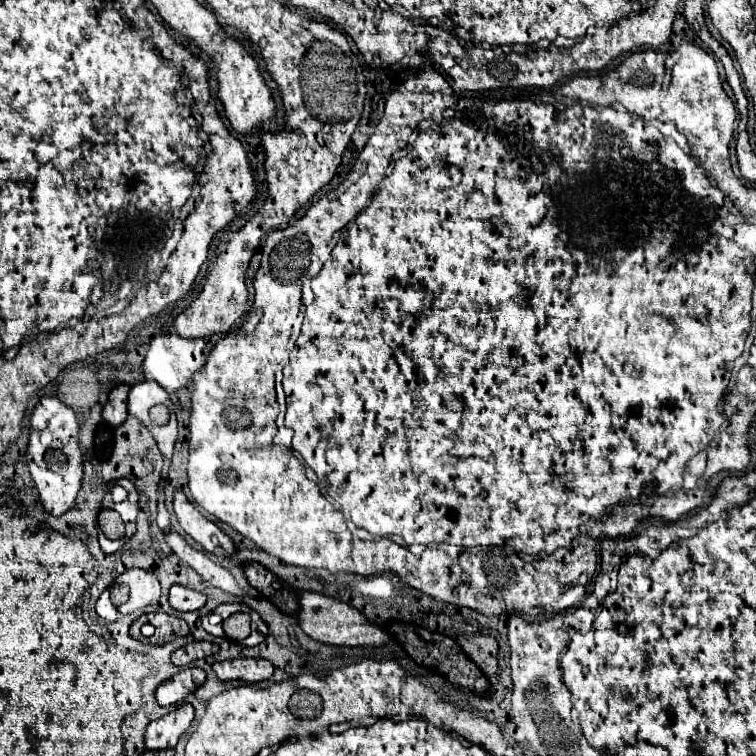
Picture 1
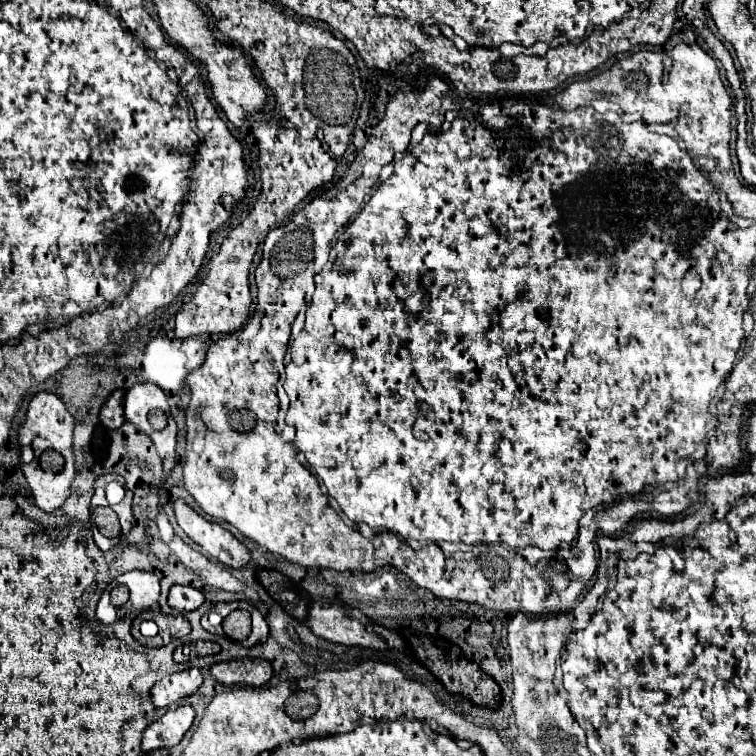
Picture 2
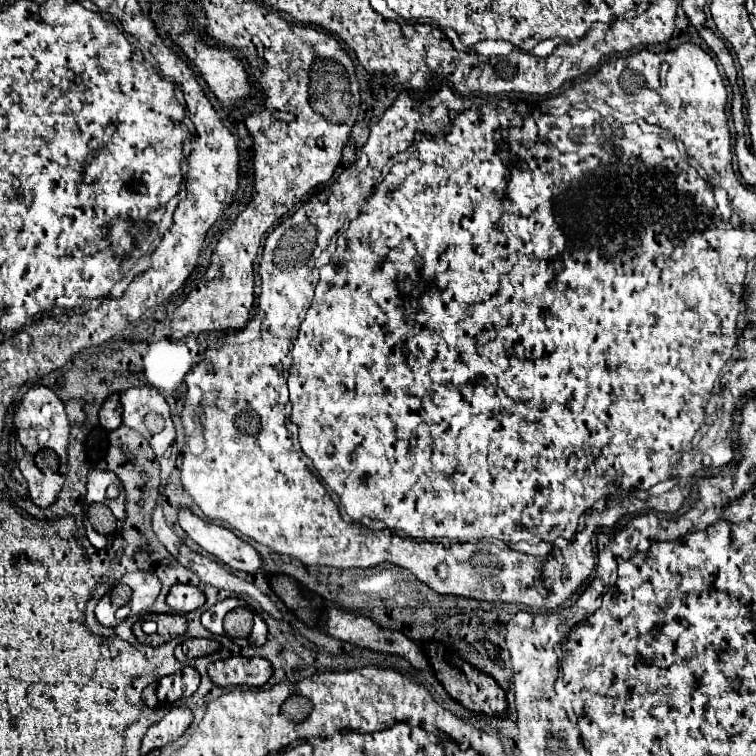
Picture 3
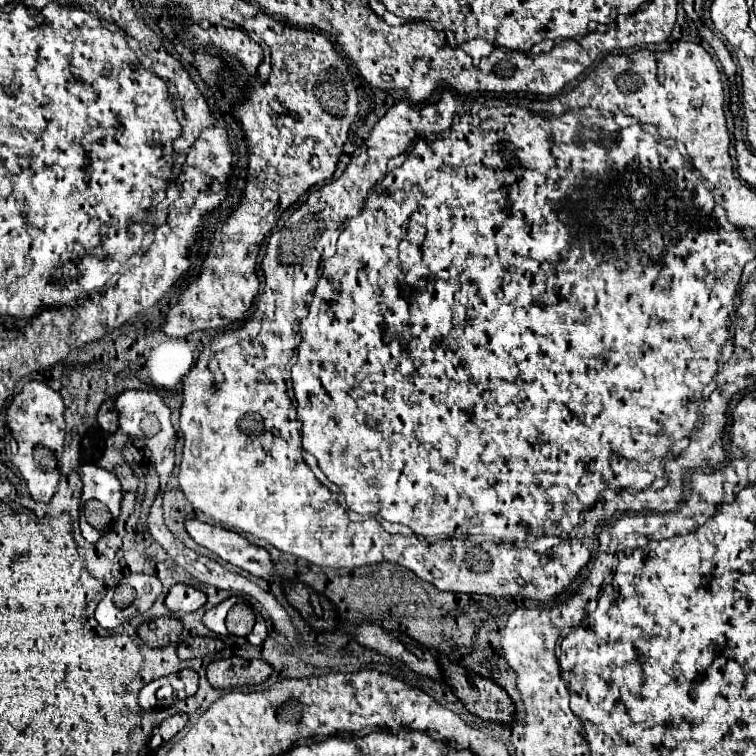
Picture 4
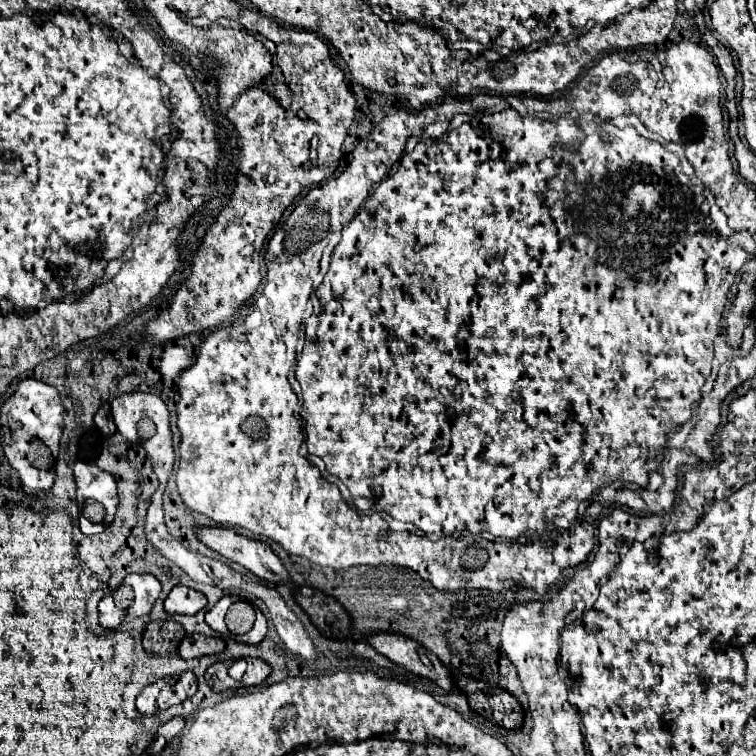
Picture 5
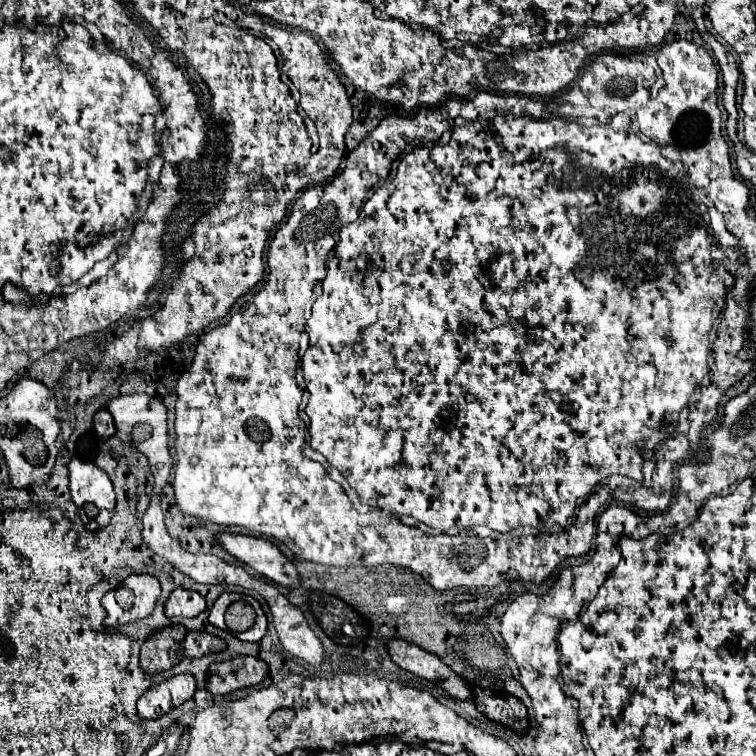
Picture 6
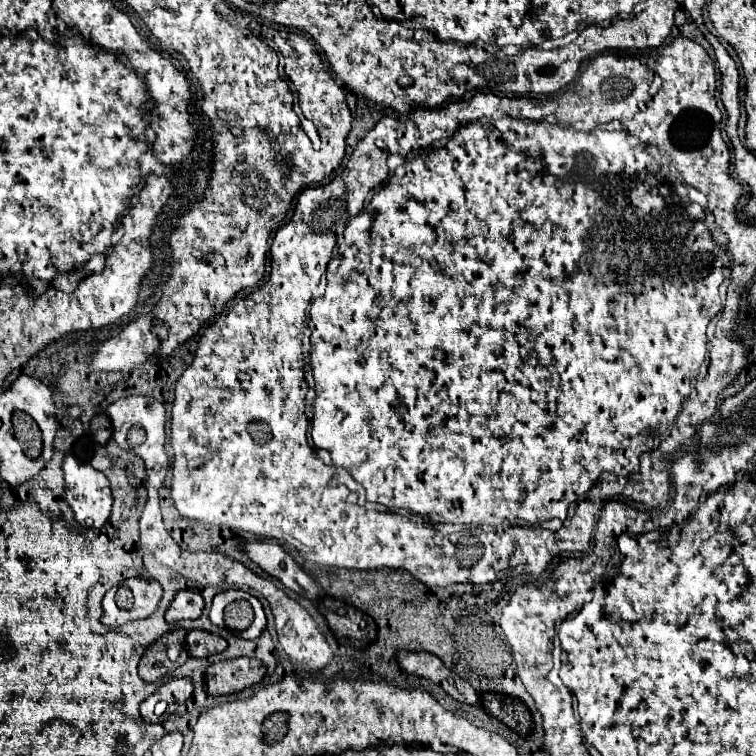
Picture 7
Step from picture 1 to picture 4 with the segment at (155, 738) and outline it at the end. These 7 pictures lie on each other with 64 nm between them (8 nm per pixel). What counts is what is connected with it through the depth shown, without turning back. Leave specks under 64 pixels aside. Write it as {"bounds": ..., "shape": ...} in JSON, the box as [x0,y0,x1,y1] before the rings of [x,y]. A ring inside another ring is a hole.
{"bounds":[156,712,188,742],"shape":[[[180,712],[180,714],[174,714],[174,716],[166,718],[166,720],[156,728],[156,732],[162,736],[164,742],[168,742],[170,738],[174,738],[174,736],[186,726],[186,722],[188,722],[188,716]]]}

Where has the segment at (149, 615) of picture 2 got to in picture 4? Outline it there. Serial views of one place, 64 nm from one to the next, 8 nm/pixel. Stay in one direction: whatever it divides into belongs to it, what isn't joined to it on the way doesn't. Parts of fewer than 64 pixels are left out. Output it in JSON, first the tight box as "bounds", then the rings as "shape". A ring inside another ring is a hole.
{"bounds":[138,616,182,648],"shape":[[[162,616],[162,618],[154,618],[156,622],[156,630],[148,628],[148,622],[138,626],[138,636],[140,640],[150,646],[150,648],[162,648],[168,646],[170,642],[178,642],[180,634],[182,634],[182,622],[178,618],[172,616]]]}

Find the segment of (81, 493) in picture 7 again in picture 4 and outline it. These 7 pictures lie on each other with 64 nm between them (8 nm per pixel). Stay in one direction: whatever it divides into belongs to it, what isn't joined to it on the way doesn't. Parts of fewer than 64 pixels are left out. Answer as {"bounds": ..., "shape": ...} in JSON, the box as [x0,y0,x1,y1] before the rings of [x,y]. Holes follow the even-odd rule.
{"bounds":[80,464,122,518],"shape":[[[86,464],[80,468],[80,476],[84,482],[84,494],[82,494],[82,502],[86,500],[100,500],[102,504],[106,504],[112,512],[114,518],[118,518],[120,514],[120,502],[122,502],[122,488],[118,484],[116,474]]]}

